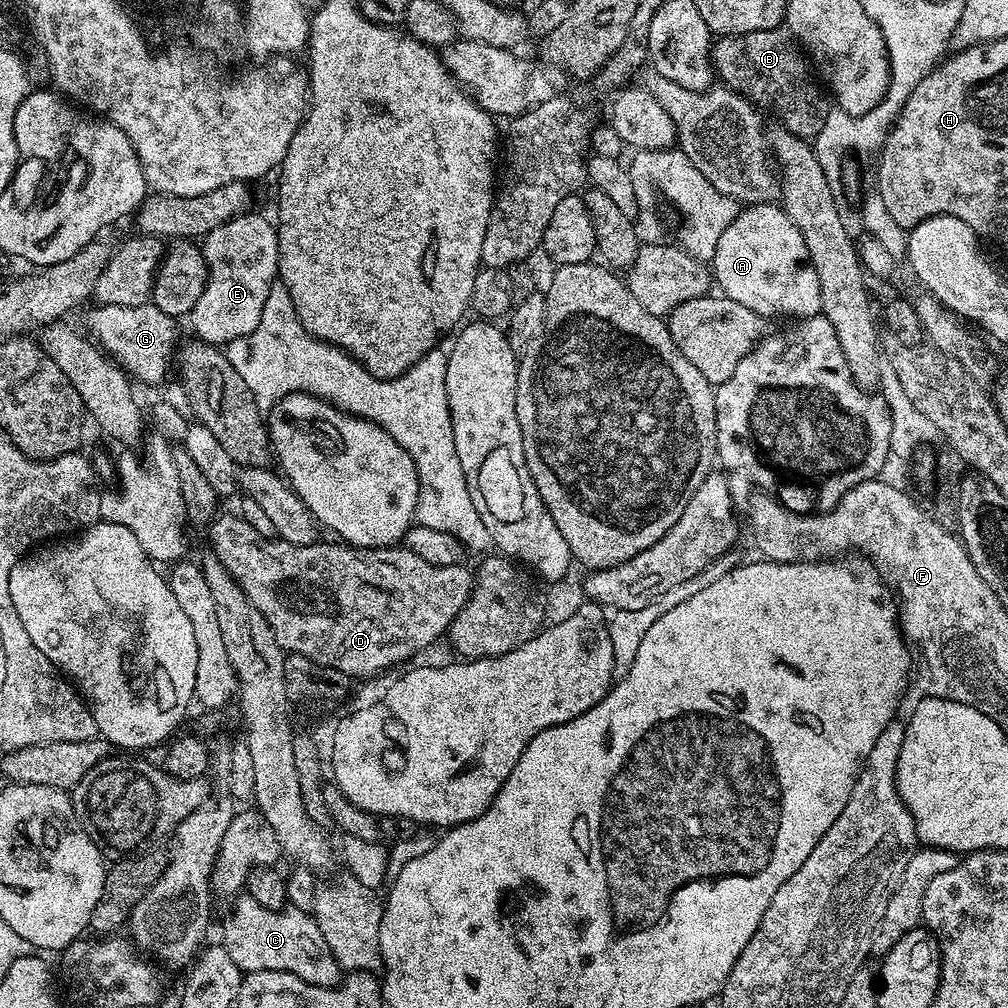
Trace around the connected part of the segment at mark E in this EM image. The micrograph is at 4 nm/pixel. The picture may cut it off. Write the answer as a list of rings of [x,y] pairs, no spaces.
[[[245,214],[236,216],[230,222],[210,230],[210,234],[203,237],[202,251],[204,261],[208,266],[208,281],[204,287],[202,298],[194,302],[194,310],[190,314],[195,339],[206,344],[226,346],[234,342],[234,338],[242,338],[258,326],[258,318],[262,318],[262,306],[266,306],[266,294],[270,294],[270,286],[277,283],[280,270],[280,251],[276,237],[276,224],[268,221],[264,216]]]

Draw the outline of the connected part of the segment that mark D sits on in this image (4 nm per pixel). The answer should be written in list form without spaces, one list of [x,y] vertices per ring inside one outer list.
[[[217,515],[215,555],[266,618],[285,653],[297,652],[316,664],[342,670],[347,676],[372,676],[428,648],[452,627],[454,618],[472,597],[474,572],[464,562],[434,565],[407,546],[357,548],[343,542],[336,544],[291,544],[272,536],[263,536],[243,516]]]

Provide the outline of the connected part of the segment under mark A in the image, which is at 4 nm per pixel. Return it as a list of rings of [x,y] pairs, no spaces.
[[[769,202],[741,207],[720,228],[718,246],[716,253],[712,255],[710,268],[718,288],[720,284],[719,291],[734,302],[742,302],[742,306],[754,310],[757,316],[767,318],[780,316],[785,312],[788,316],[796,316],[792,318],[807,318],[821,311],[820,282],[815,269],[805,263],[808,259],[808,247],[802,238],[800,227],[784,213],[779,203]]]

